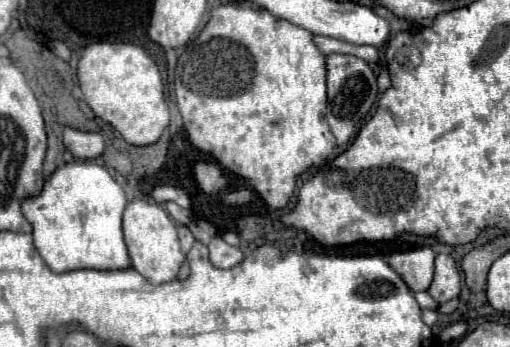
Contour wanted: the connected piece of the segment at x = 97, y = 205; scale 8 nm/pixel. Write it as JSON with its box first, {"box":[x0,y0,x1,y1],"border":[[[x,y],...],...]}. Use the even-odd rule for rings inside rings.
{"box":[21,161,129,273],"border":[[[71,161],[57,167],[35,197],[21,205],[25,219],[33,225],[33,243],[47,267],[55,273],[73,269],[125,269],[129,253],[121,231],[121,213],[127,205],[121,185],[103,165],[93,161]]]}

